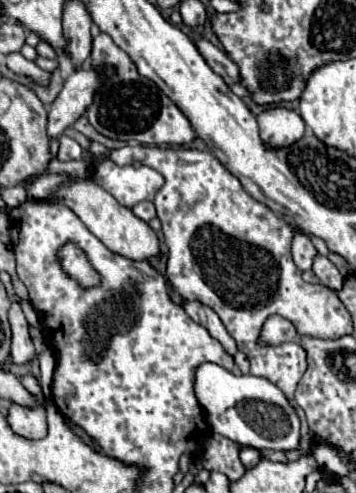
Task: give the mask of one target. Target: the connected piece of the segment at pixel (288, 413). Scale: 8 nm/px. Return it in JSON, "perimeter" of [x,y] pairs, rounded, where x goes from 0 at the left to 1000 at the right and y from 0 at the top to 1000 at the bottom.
{"perimeter":[[[570,736],[548,765],[548,801],[576,830],[598,878],[683,907],[817,915],[840,903],[846,850],[784,785],[716,761],[660,761],[604,736]]]}

